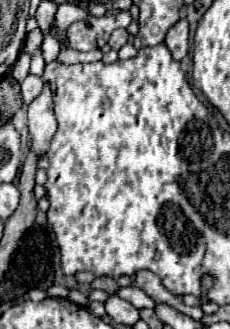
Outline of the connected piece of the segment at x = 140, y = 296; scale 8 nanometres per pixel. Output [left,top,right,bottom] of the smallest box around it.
[118,287,156,309]

